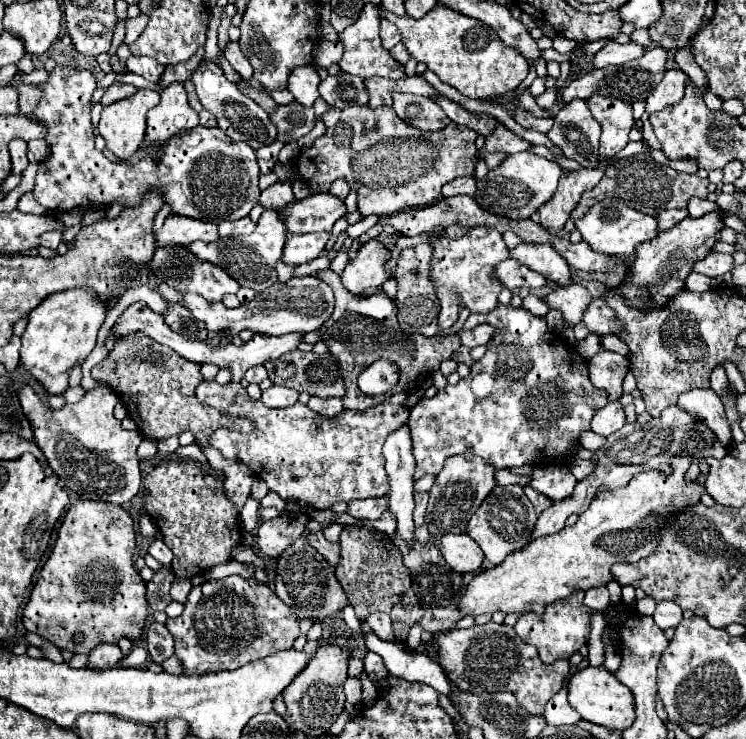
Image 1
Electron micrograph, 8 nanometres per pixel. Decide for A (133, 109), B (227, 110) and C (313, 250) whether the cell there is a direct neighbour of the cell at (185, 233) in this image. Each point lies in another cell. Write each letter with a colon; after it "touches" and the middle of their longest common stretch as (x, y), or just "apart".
A: apart
B: apart
C: apart

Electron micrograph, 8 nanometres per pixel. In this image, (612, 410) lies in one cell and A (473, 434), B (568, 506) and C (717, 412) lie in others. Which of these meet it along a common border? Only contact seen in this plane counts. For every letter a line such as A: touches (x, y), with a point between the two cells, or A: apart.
A: touches (594, 414)
B: touches (616, 430)
C: apart

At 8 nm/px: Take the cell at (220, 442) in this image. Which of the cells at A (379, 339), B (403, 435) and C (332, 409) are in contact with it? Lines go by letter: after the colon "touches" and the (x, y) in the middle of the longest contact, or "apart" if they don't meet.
A: touches (364, 409)
B: touches (385, 458)
C: touches (322, 414)

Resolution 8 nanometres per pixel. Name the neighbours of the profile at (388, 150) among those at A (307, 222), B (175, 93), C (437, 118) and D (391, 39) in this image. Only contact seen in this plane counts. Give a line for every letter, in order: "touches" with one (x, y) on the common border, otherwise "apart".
A: touches (320, 192)
B: apart
C: touches (415, 126)
D: apart

